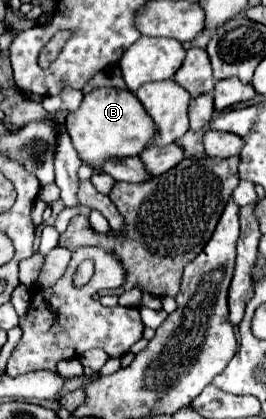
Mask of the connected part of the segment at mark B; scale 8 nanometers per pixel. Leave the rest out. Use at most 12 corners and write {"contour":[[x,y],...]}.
{"contour":[[97,88],[67,116],[83,164],[139,156],[157,126],[129,90]]}

